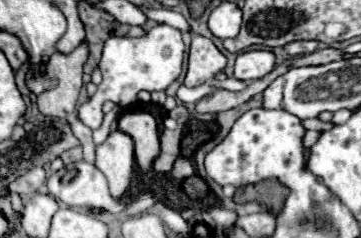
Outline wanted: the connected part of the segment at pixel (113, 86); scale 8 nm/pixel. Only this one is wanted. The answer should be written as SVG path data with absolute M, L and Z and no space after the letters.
M155 25L141 37L111 37L105 41L105 47L98 68L103 76L103 81L97 87L97 93L87 99L79 107L79 119L89 129L99 129L103 123L103 103L113 101L121 107L127 107L137 101L137 93L141 89L153 93L167 89L183 69L183 53L185 45L181 41L181 33L169 25Z

